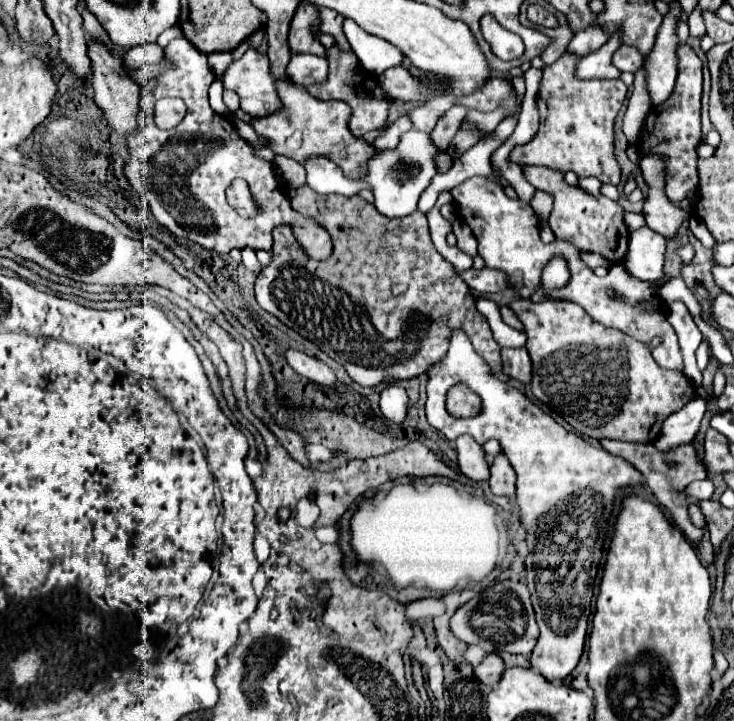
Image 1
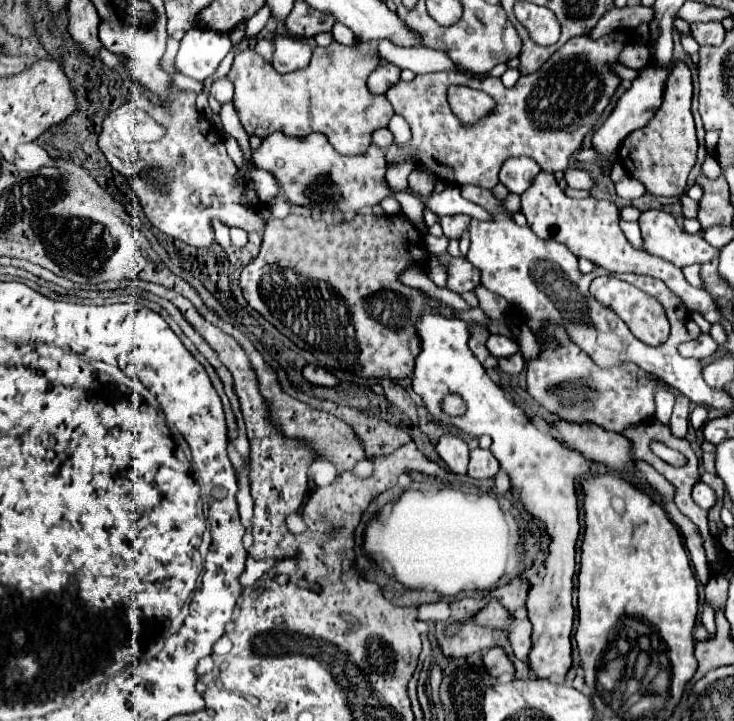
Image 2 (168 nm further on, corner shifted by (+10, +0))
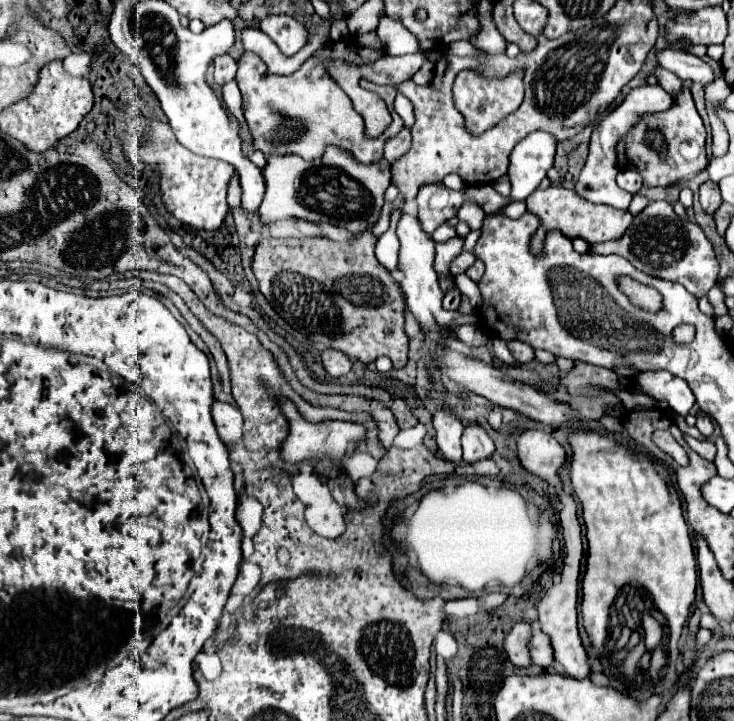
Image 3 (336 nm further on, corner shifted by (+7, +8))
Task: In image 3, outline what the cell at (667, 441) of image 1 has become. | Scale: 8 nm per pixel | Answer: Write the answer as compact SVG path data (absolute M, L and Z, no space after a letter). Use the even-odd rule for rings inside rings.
M642 371L636 377L644 393L652 395L656 401L666 401L676 413L688 415L694 405L694 393L684 379L668 371Z

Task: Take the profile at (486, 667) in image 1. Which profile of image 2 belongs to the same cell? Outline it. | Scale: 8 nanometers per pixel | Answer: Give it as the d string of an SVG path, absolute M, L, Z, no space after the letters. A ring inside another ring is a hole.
M491 647L485 655L483 655L483 665L485 669L493 675L499 677L503 673L513 673L513 661L507 657L507 653L503 651L503 647Z

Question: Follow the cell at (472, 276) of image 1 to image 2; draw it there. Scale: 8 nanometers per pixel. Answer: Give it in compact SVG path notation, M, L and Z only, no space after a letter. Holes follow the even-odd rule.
M441 255L441 261L449 263L449 279L447 279L447 287L455 293L463 293L463 291L473 291L473 287L479 283L479 271L463 257L453 259L451 255Z

